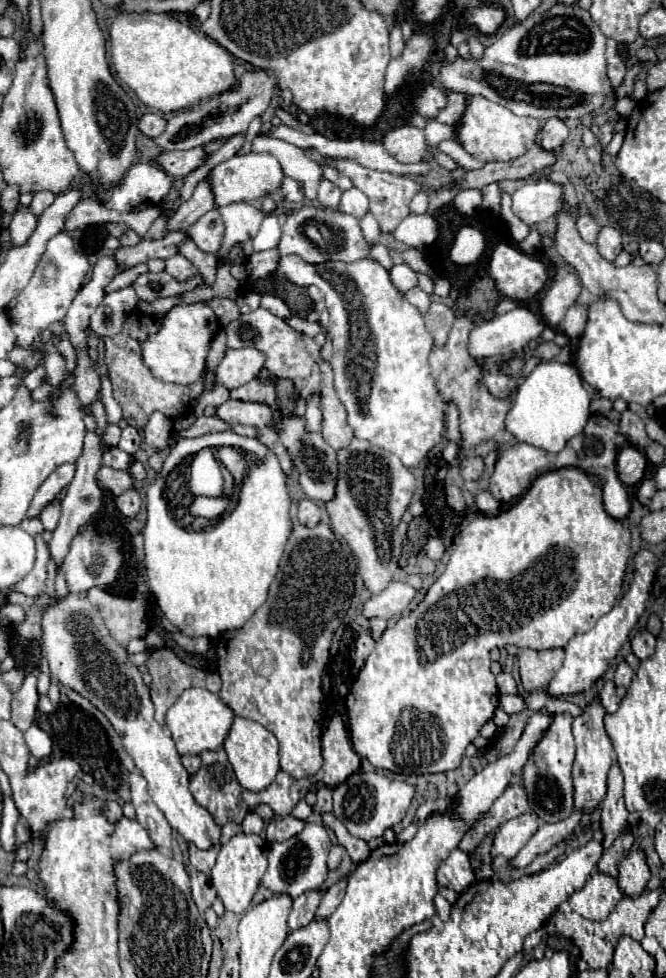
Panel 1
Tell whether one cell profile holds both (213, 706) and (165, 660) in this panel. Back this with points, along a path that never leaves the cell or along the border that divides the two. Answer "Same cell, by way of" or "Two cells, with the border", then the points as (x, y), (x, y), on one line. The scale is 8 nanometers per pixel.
Two cells, with the border (164, 726), (167, 711), (188, 688), (206, 687), (210, 689), (210, 692), (218, 693)

